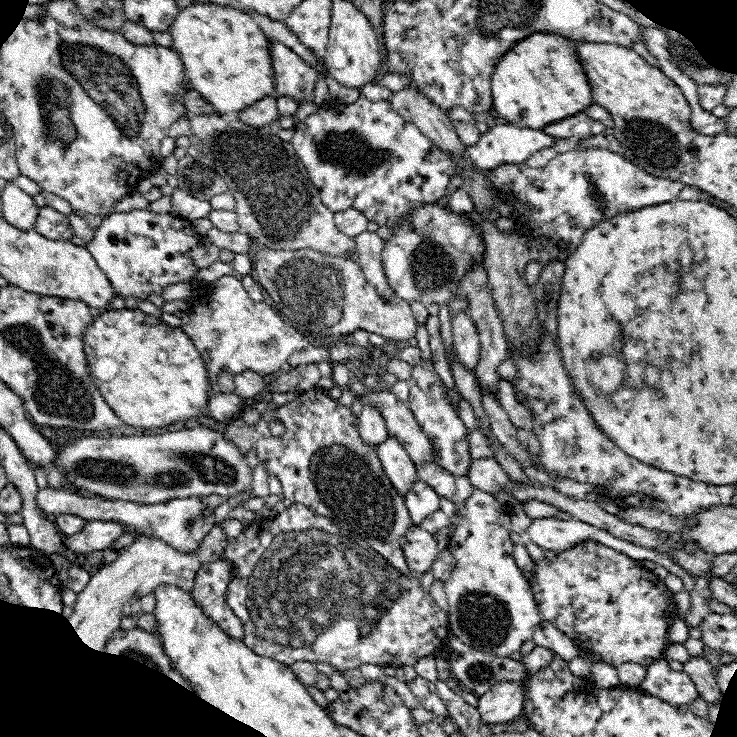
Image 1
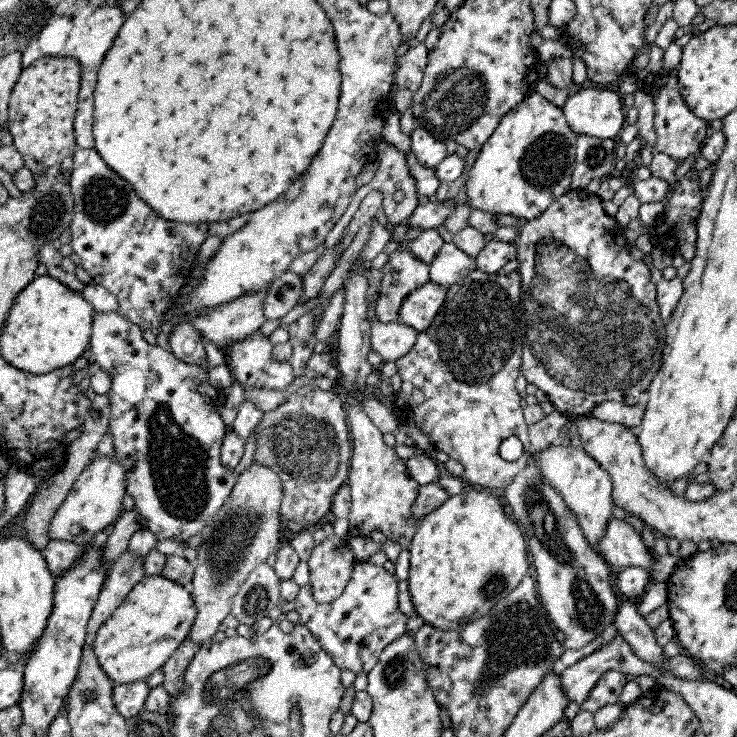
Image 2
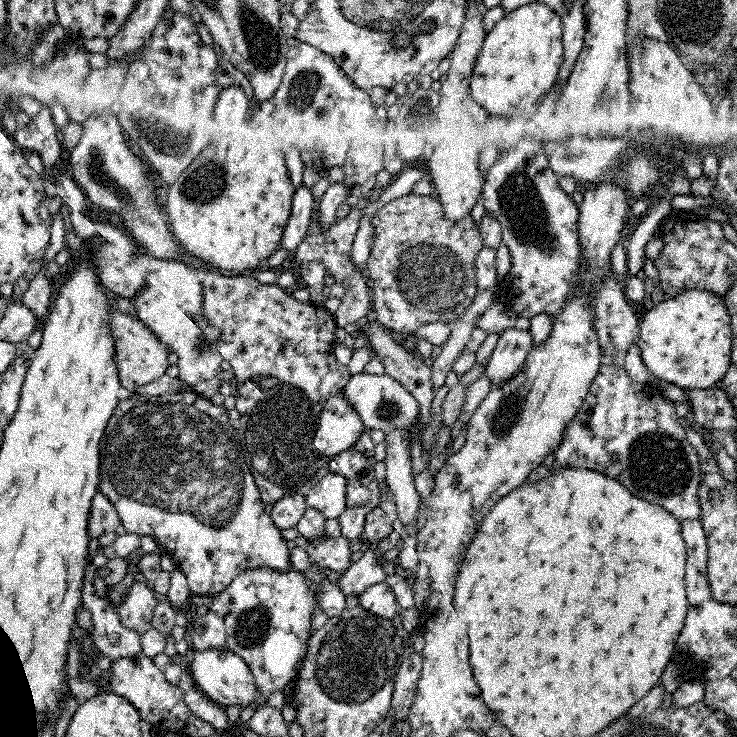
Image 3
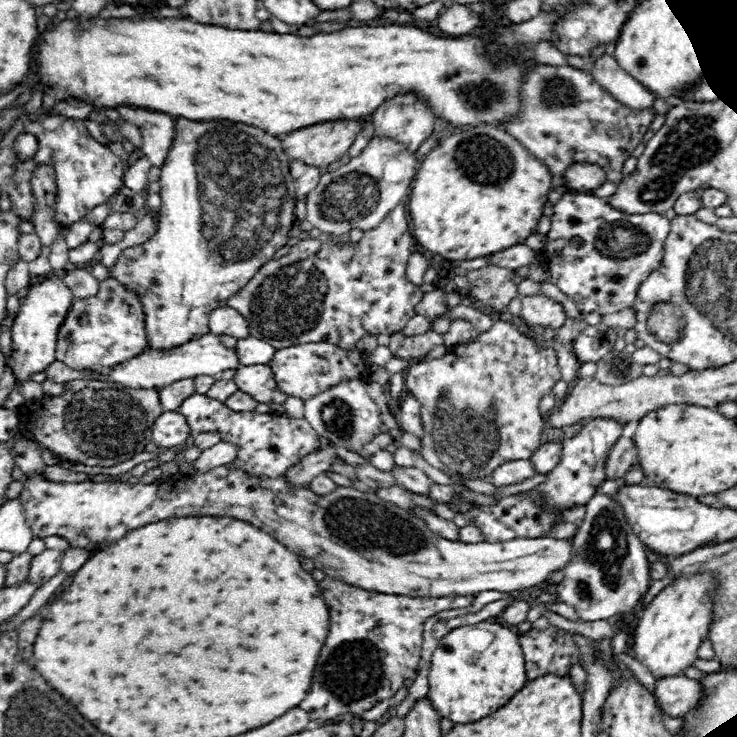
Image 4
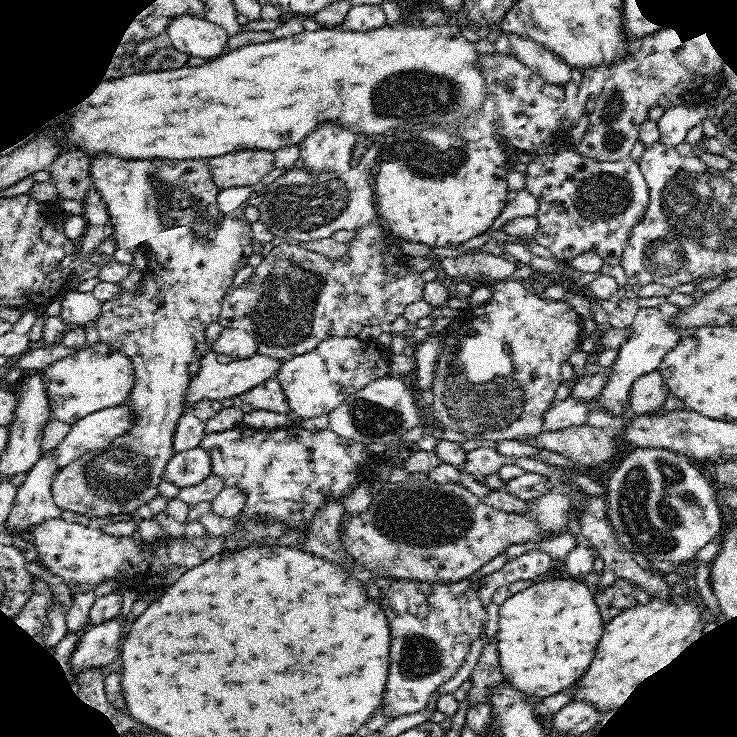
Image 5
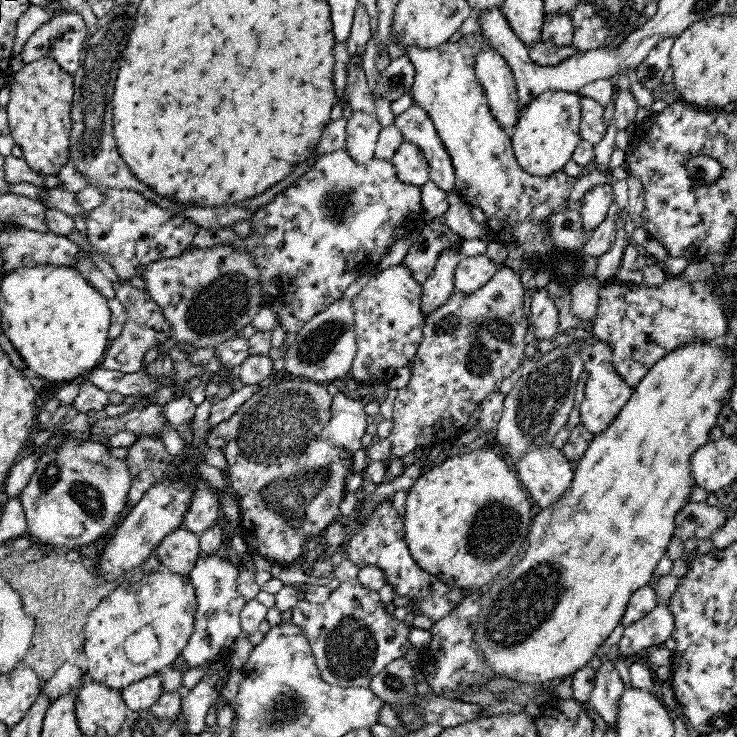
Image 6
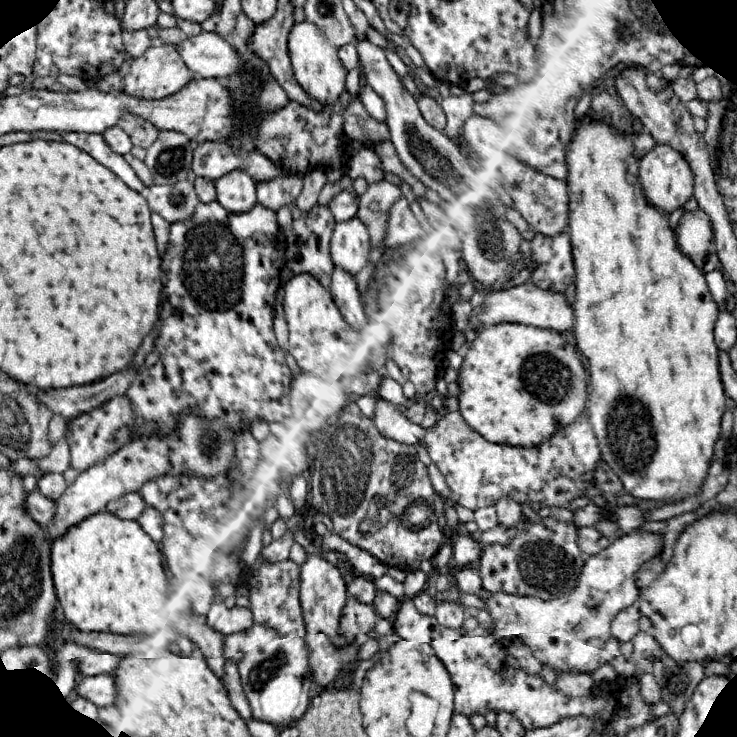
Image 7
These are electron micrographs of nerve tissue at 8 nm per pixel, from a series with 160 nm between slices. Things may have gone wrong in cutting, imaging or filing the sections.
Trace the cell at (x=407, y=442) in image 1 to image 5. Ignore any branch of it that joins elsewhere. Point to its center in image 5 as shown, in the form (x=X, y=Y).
(x=269, y=396)

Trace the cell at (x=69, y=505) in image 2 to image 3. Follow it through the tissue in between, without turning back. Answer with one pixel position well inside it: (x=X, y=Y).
(x=521, y=421)

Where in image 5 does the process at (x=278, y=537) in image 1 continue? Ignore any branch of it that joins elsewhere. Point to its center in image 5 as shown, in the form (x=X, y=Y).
(x=164, y=213)

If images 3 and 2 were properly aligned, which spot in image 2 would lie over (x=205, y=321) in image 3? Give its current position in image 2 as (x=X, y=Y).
(x=520, y=438)

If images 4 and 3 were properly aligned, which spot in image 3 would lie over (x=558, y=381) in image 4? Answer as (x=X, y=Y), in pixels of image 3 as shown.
(x=429, y=177)

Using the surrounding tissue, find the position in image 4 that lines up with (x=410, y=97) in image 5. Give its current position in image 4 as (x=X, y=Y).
(x=490, y=105)

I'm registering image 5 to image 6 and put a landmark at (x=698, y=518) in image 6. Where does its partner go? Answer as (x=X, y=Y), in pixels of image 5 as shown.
(x=258, y=25)

